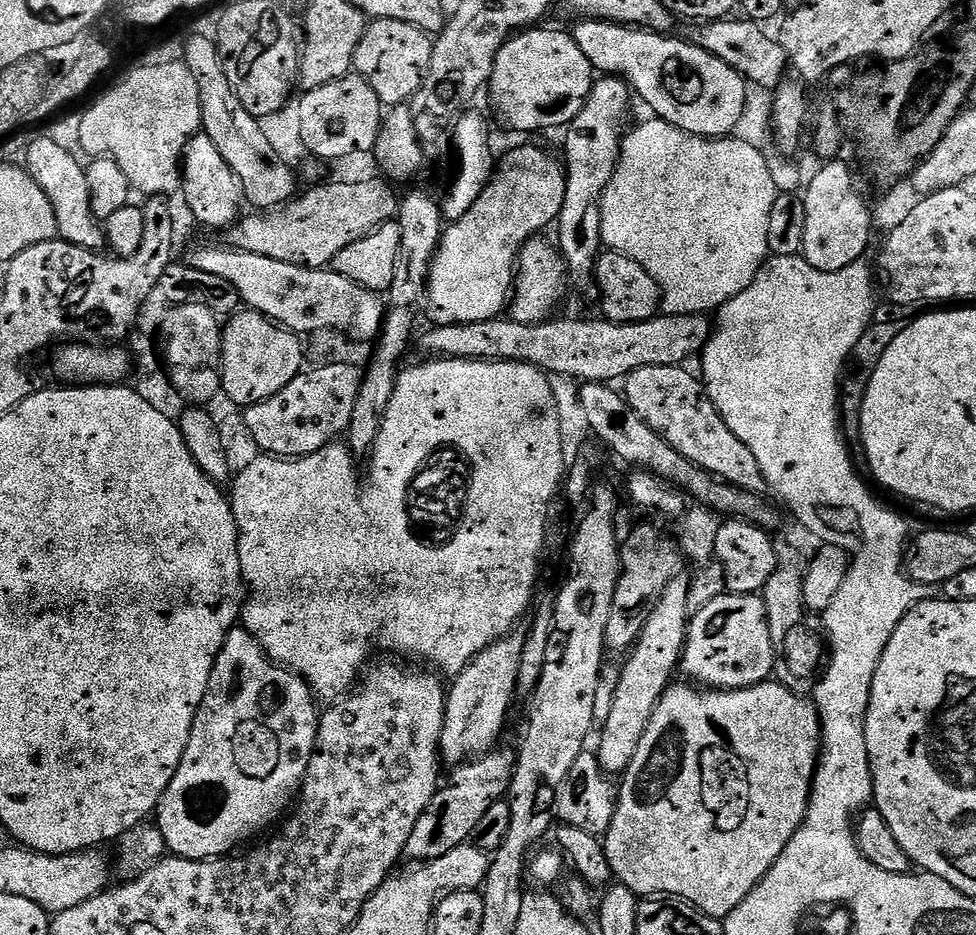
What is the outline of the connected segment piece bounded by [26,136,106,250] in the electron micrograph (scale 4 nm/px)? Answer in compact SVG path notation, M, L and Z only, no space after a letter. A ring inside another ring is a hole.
M40 136L28 144L28 173L42 186L50 206L54 206L54 218L59 239L74 246L100 250L105 247L104 229L98 223L90 206L90 186L86 182L85 165L76 161L77 153L63 148L52 136ZM76 155L76 156L75 156Z

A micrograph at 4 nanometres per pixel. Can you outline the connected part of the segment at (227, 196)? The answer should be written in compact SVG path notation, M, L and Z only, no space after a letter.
M197 134L184 148L182 157L182 193L184 200L188 203L188 208L192 211L192 216L200 224L205 224L208 228L221 228L227 230L240 219L242 209L240 204L245 203L244 187L230 170L226 158L218 154L218 146L203 134Z

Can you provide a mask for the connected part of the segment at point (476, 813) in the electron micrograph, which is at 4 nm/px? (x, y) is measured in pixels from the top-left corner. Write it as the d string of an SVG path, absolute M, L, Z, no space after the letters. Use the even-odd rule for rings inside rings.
M503 746L486 752L465 764L455 765L447 773L442 786L437 787L434 798L426 810L414 822L414 830L406 841L403 859L416 864L427 864L434 858L450 854L458 846L469 843L476 835L478 821L494 806L494 802L505 799L508 788L512 785L512 772L516 768L517 753Z

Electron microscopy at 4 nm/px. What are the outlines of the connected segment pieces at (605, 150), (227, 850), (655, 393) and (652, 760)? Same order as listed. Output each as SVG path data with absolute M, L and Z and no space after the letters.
M604 76L597 79L592 93L582 106L581 112L566 128L568 137L564 140L563 163L566 165L568 181L566 198L562 210L554 225L554 232L560 235L558 251L566 265L566 276L584 296L595 297L596 259L599 258L604 239L602 238L602 198L610 178L616 172L616 163L620 161L620 145L624 115L628 112L628 103L634 100L634 93L626 81L619 76Z
M232 628L214 670L210 670L210 686L206 686L206 698L198 706L186 754L182 754L182 762L154 813L154 824L160 829L165 849L187 860L215 860L235 853L243 840L259 832L267 833L267 828L289 811L304 783L320 725L321 713L316 712L316 704L312 687L302 677L270 659L245 628Z
M642 366L634 370L623 381L622 395L636 413L653 428L660 437L682 458L701 468L703 472L711 472L713 476L736 487L764 494L769 491L762 474L762 466L758 466L758 458L754 458L750 446L726 426L722 414L708 397L699 375L691 376L684 366Z
M772 678L749 688L727 690L713 690L692 682L683 683L673 682L668 685L654 710L654 718L650 718L650 726L646 726L646 735L638 745L634 762L630 762L628 769L622 773L618 784L614 822L610 822L608 835L603 837L604 849L612 867L613 877L619 883L625 884L637 898L679 898L687 900L707 916L723 918L730 915L734 906L738 906L742 898L750 894L750 890L765 883L770 866L778 862L778 854L786 850L786 842L790 842L798 826L802 826L808 800L812 797L816 766L820 762L820 714L811 699L803 700L799 691L788 688Z

